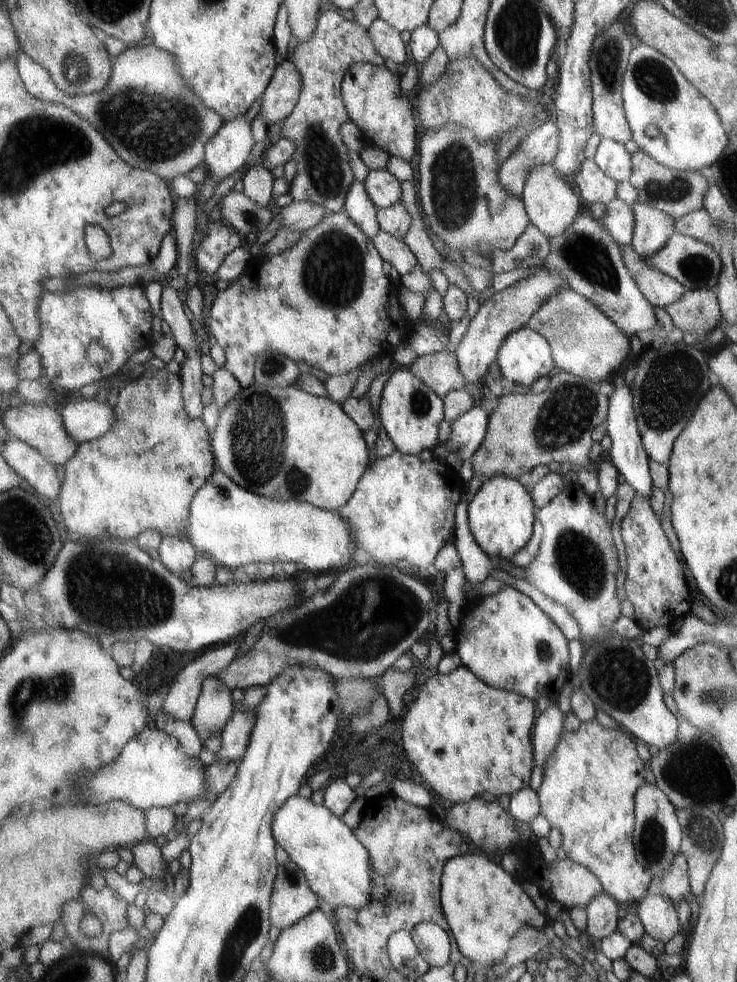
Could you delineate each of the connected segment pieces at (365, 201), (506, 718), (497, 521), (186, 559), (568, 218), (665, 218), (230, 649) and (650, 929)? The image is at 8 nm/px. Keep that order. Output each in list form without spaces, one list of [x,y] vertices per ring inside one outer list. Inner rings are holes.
[[[354,181],[351,184],[345,208],[348,216],[371,241],[379,234],[381,228],[377,220],[378,208],[371,201],[363,183]]]
[[[464,666],[447,675],[439,673],[424,678],[416,700],[408,706],[405,714],[402,734],[404,750],[426,786],[453,804],[467,803],[484,795],[492,799],[501,794],[511,797],[530,787],[536,767],[535,704],[523,694],[489,686]]]
[[[493,476],[477,484],[477,487],[478,491],[468,508],[471,532],[489,557],[509,561],[527,546],[533,536],[533,524],[537,516],[532,494],[519,479],[511,476]]]
[[[165,537],[158,552],[160,562],[177,575],[192,570],[199,556],[195,546],[180,537]]]
[[[533,160],[531,168],[524,189],[525,196],[522,198],[523,204],[532,224],[535,224],[547,238],[555,238],[569,229],[569,226],[575,222],[575,218],[579,216],[579,212],[584,210],[585,205],[575,185],[565,181],[565,178],[558,174],[554,162],[535,165]]]
[[[637,202],[632,210],[636,215],[633,249],[647,260],[658,254],[676,235],[676,221],[652,205]]]
[[[242,637],[236,640],[229,641],[217,648],[211,648],[209,652],[205,652],[203,656],[199,656],[196,660],[189,663],[181,672],[179,672],[176,681],[168,688],[162,704],[163,712],[173,716],[175,720],[183,722],[191,722],[195,716],[197,702],[201,697],[201,690],[203,689],[203,682],[210,677],[217,678],[221,670],[230,666],[237,658],[239,652],[239,645]]]
[[[647,894],[638,906],[638,916],[646,934],[664,944],[682,931],[677,905],[668,897]]]

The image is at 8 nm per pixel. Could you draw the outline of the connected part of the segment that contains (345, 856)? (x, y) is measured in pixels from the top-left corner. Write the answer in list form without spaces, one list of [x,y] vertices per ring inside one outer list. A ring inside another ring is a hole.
[[[293,796],[283,804],[273,818],[275,841],[307,876],[309,886],[331,911],[333,908],[361,910],[372,903],[372,884],[375,882],[373,860],[369,850],[341,818],[324,805]]]

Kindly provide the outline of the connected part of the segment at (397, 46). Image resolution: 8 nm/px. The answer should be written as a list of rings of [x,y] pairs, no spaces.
[[[379,18],[367,30],[372,37],[373,43],[376,45],[377,51],[385,59],[394,61],[398,65],[411,58],[411,55],[407,54],[408,44],[403,42],[400,30],[389,25],[387,21]]]

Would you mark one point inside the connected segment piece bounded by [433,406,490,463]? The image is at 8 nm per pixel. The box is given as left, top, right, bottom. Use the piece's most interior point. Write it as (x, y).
(469, 432)

